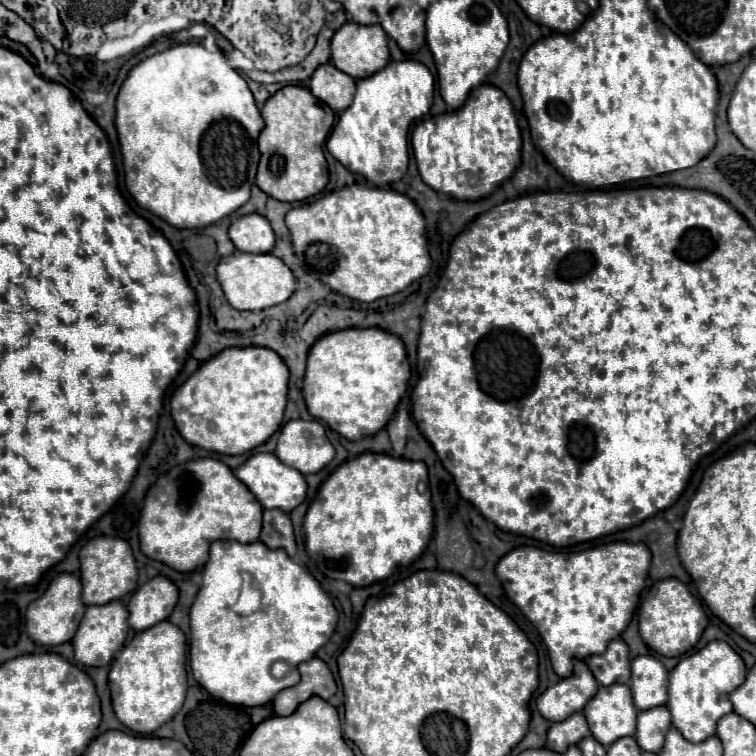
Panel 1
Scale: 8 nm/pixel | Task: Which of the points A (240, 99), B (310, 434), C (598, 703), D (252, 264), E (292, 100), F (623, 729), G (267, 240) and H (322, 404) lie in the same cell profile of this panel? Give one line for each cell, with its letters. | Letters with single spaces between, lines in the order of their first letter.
A
B
C F
D
E
G
H

